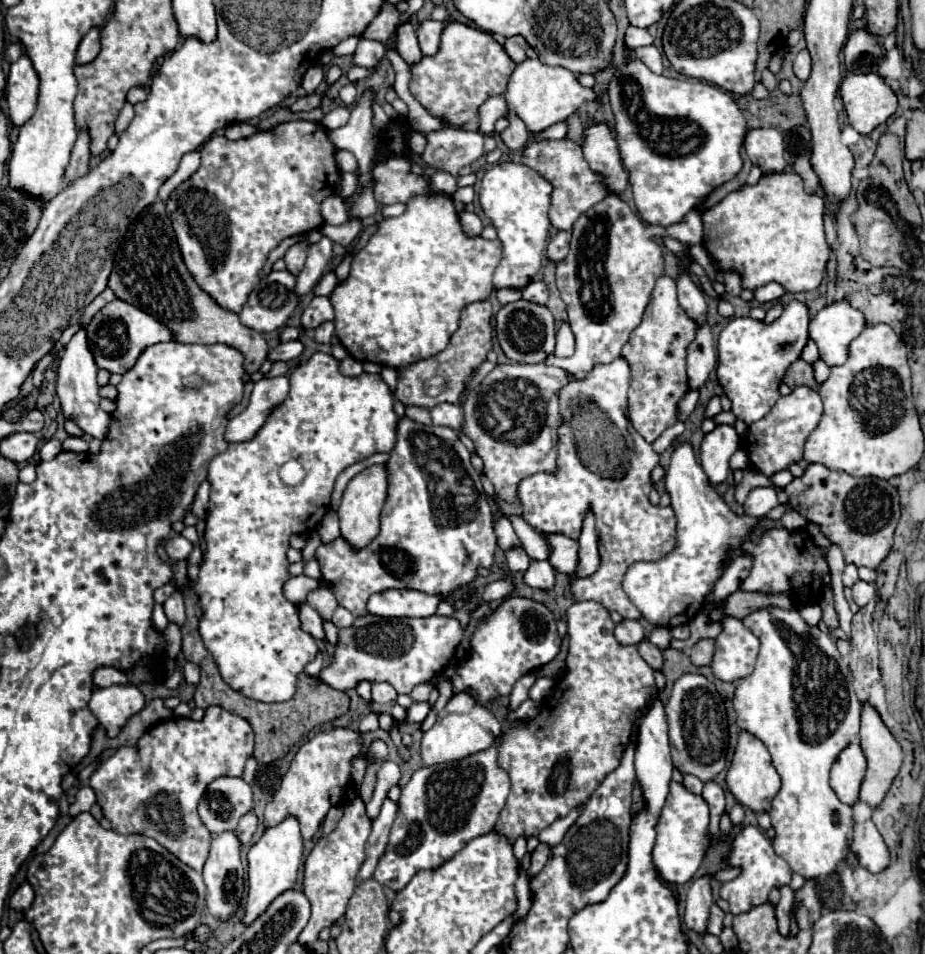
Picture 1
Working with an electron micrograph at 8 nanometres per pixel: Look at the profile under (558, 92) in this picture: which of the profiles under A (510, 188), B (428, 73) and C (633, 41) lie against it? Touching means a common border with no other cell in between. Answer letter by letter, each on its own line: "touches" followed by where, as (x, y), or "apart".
A: apart
B: touches (509, 78)
C: apart

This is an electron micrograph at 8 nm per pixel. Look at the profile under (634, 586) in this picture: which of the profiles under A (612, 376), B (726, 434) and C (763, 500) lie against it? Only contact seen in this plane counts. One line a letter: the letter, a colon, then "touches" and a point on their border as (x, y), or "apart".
A: touches (650, 561)
B: touches (704, 471)
C: touches (750, 515)

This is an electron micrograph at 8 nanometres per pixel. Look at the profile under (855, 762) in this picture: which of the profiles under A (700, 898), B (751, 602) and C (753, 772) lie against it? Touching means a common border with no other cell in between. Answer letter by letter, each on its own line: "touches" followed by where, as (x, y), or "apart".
A: apart
B: apart
C: apart

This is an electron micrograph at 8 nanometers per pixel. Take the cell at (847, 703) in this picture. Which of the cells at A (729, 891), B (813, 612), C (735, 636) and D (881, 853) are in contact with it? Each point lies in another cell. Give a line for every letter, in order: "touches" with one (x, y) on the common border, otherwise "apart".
A: touches (780, 856)
B: touches (804, 619)
C: touches (758, 649)
D: touches (850, 839)

